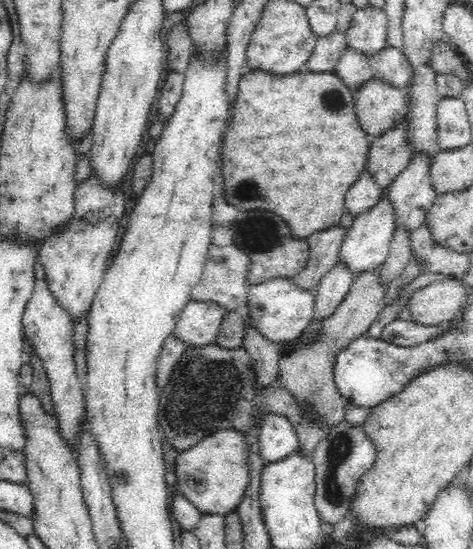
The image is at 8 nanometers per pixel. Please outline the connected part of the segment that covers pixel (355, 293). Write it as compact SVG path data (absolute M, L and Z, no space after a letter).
M382 268L358 274L350 287L347 297L328 318L323 320L323 329L315 343L297 351L283 353L279 358L279 379L282 386L289 390L297 400L307 402L323 424L334 426L344 420L345 398L334 382L334 358L336 352L349 346L354 338L366 334L372 322L378 319L386 307L386 282L382 281Z

